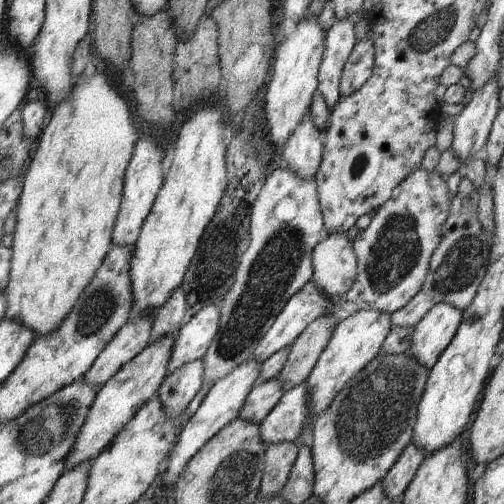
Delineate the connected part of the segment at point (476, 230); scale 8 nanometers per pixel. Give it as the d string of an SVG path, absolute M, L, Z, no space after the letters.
M465 175L451 200L448 220L442 230L442 240L430 258L424 284L406 306L391 315L392 327L415 328L416 324L439 303L452 304L462 312L472 304L490 265L488 234L482 228L478 214L478 191Z

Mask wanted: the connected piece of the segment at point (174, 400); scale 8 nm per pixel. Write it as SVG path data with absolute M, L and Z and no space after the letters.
M204 360L182 364L178 370L168 374L157 392L164 412L170 418L178 418L185 412L194 396L200 392L204 380Z

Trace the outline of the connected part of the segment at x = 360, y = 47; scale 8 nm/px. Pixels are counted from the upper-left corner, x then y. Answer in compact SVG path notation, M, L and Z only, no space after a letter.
M368 38L357 40L344 66L339 85L339 94L341 96L354 94L372 76L375 54L372 40Z

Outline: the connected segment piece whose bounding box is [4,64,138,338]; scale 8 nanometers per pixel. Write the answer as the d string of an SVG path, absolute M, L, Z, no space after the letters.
M97 64L97 67L98 69L89 80L85 80L81 75L76 78L74 86L72 86L72 90L68 94L68 98L62 100L54 108L50 123L35 143L32 156L28 160L26 170L23 173L23 190L19 197L18 212L16 212L16 218L18 220L16 220L16 230L13 233L14 242L12 242L11 247L12 265L9 273L9 282L4 293L7 297L7 308L4 317L18 322L26 329L29 329L35 335L35 338L38 338L38 336L47 336L60 326L60 322L68 316L68 312L76 304L78 296L84 292L84 288L88 286L88 282L94 278L94 274L100 268L100 264L106 258L106 254L112 250L113 242L111 237L122 201L125 171L134 153L136 140L138 140L138 128L136 128L134 120L132 120L132 114L128 110L126 100L116 92L117 87L114 87L115 83L110 78L106 78L107 74L104 72L105 66Z

